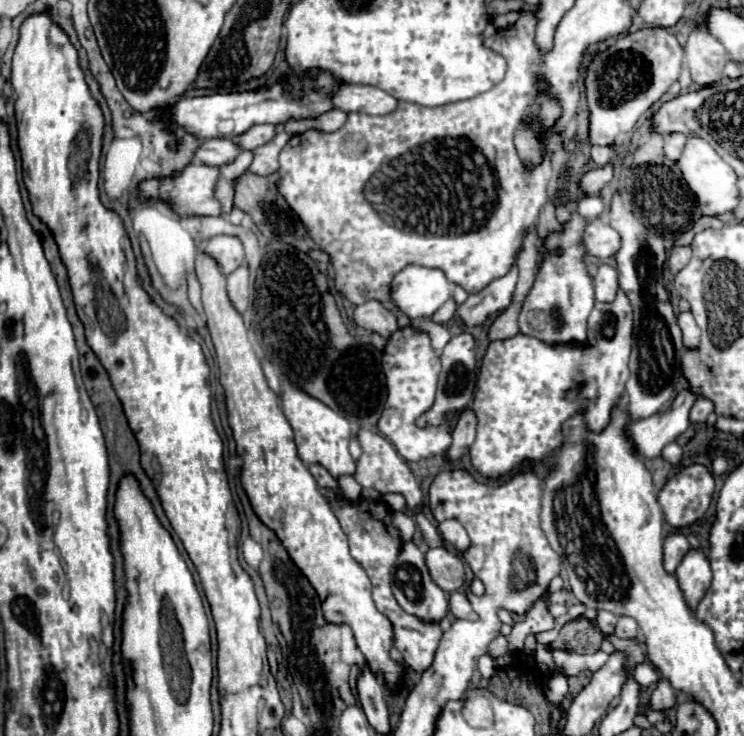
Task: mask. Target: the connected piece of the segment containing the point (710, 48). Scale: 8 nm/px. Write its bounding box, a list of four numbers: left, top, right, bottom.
[684,29,728,87]

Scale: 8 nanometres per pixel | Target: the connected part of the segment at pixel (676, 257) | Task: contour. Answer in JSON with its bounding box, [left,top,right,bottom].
[668,246,692,274]

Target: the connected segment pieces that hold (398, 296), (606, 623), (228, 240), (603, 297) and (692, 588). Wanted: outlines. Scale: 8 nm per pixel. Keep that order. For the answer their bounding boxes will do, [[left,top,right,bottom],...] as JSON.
[[390,267,450,317],[596,611,618,635],[204,235,244,275],[594,263,618,303],[676,549,712,611]]

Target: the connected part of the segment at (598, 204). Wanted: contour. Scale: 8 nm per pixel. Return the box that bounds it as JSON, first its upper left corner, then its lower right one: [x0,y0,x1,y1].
[580,197,604,219]

